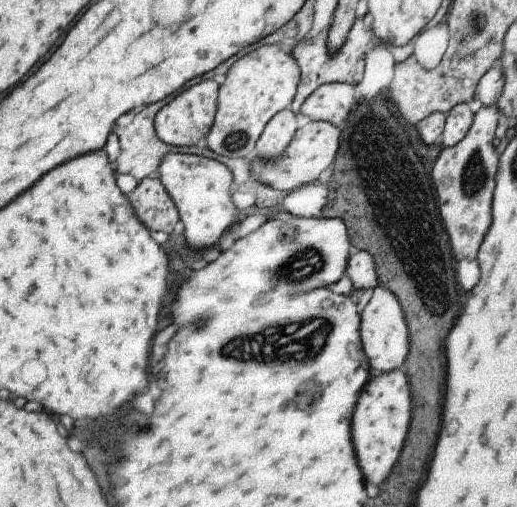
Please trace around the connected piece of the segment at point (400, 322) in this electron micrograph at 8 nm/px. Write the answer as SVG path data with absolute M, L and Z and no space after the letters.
M376 286L371 301L361 313L361 344L375 374L403 368L411 347L408 327L404 309L401 308L397 297L383 286Z

